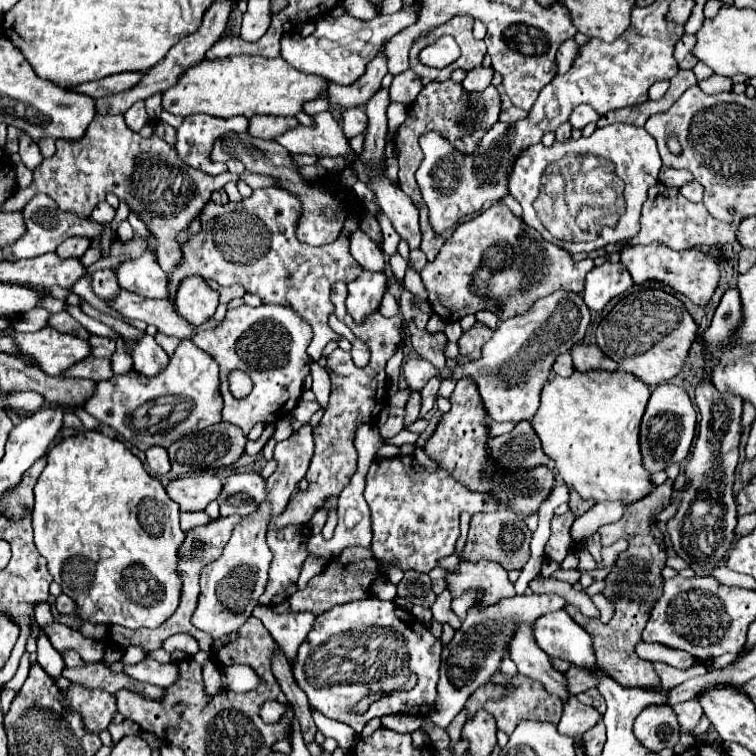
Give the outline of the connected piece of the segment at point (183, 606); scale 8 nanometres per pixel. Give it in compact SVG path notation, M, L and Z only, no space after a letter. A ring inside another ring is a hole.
M240 515L218 517L218 519L214 519L214 521L210 521L210 523L202 525L202 527L194 527L194 529L190 529L190 531L186 533L186 539L182 541L180 551L178 551L178 559L180 559L180 561L178 561L178 575L182 577L182 597L180 597L180 605L178 605L178 609L174 611L174 615L168 617L160 627L156 627L156 629L144 629L144 631L134 631L134 639L132 639L132 631L128 631L128 633L130 633L130 645L142 645L148 653L152 653L152 651L160 649L160 645L162 645L162 641L164 641L166 637L170 637L170 635L174 635L174 633L190 633L190 635L194 635L194 637L198 639L200 649L210 651L210 645L212 645L210 637L204 635L202 631L198 631L198 629L190 623L190 617L192 617L192 613L194 613L194 609L196 609L196 601L198 601L198 593L200 593L198 577L200 577L200 571L202 571L206 565L210 565L214 559L218 559L218 557L222 555L222 549L224 549L224 545L228 543L234 525L238 525L238 521L242 521L242 519L244 519L244 517L240 517Z

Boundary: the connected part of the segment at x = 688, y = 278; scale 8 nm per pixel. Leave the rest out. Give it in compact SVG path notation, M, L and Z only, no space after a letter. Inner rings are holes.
M656 243L654 245L634 245L634 247L626 247L620 253L620 263L630 271L632 279L636 283L656 279L656 281L666 283L666 285L674 287L676 291L688 295L698 305L704 305L712 297L712 293L718 285L718 279L720 279L718 267L712 261L712 257L704 251L698 251L698 249L674 251L666 245L656 245Z

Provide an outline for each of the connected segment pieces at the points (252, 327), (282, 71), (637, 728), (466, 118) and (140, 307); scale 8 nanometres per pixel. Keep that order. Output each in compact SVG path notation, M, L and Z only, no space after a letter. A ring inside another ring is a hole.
M240 305L236 309L228 309L226 319L220 327L214 331L198 331L192 339L200 349L210 353L218 365L220 365L220 393L224 397L224 409L222 417L228 423L238 425L244 435L258 423L274 423L284 417L288 417L302 393L302 381L310 373L310 355L308 355L308 345L312 341L312 329L310 325L300 319L290 307L282 305L260 305L260 307L250 307L250 305ZM260 335L274 337L276 343L270 343L270 351L266 351L266 345L262 347L264 337ZM234 369L244 369L248 371L254 387L248 397L236 399L230 393L228 385L228 375Z
M224 57L214 61L202 61L200 65L188 69L180 81L164 91L162 107L172 115L196 115L206 113L212 117L254 117L254 115L280 115L280 117L296 117L302 111L306 101L318 99L326 93L330 81L318 75L308 75L294 69L286 59L276 57Z
M648 705L634 721L634 735L646 749L662 751L680 741L682 727L670 705Z
M442 81L442 83L430 83L422 89L422 93L416 97L414 105L410 107L410 121L408 125L404 125L400 129L400 133L394 139L394 145L398 149L398 163L400 163L400 171L398 171L398 185L400 189L412 199L412 203L416 205L416 209L420 211L420 229L422 229L422 251L426 253L428 259L434 259L440 251L440 247L445 243L446 239L451 236L452 228L448 229L442 235L434 235L428 217L426 217L426 205L420 197L414 173L422 161L422 151L418 145L418 139L428 133L428 131L438 131L442 133L446 139L450 139L450 143L464 151L464 153L472 153L476 149L476 143L480 141L480 137L498 121L498 113L500 113L500 95L496 91L494 85L490 85L488 89L484 89L482 93L466 93L462 89L462 85L454 83L454 81Z
M120 293L114 301L108 303L126 319L140 319L148 325L156 325L160 333L174 335L178 339L192 339L196 327L182 319L168 299L146 299L136 293Z

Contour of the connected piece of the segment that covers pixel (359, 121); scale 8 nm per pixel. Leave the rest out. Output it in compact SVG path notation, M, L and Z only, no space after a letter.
M346 109L342 113L342 127L346 137L354 137L362 131L366 131L368 121L366 121L366 113L362 109Z

